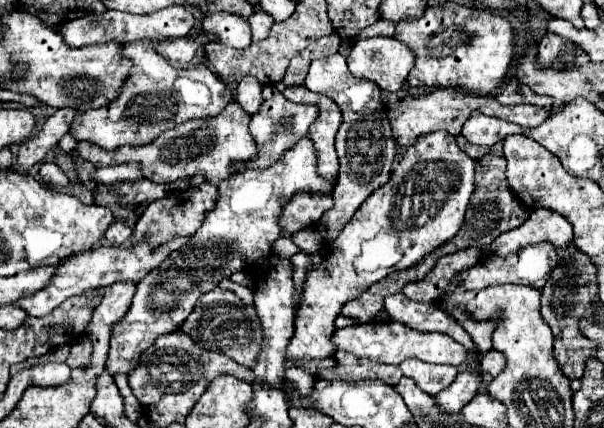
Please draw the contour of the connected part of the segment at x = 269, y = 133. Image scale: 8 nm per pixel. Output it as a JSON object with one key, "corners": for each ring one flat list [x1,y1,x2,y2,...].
{"corners":[[266,84,262,90,262,96,264,96,264,104,262,104,260,112,256,112,250,120,250,132,258,144,258,156,256,156,256,160,250,160,250,164,246,164,246,168,254,168,254,166,260,168,260,166,274,164,274,160,278,160,278,156,282,156,282,152,286,148,292,148,298,138,308,134,308,128,318,118,316,104,290,102,282,96,282,92,276,90,274,84]]}

